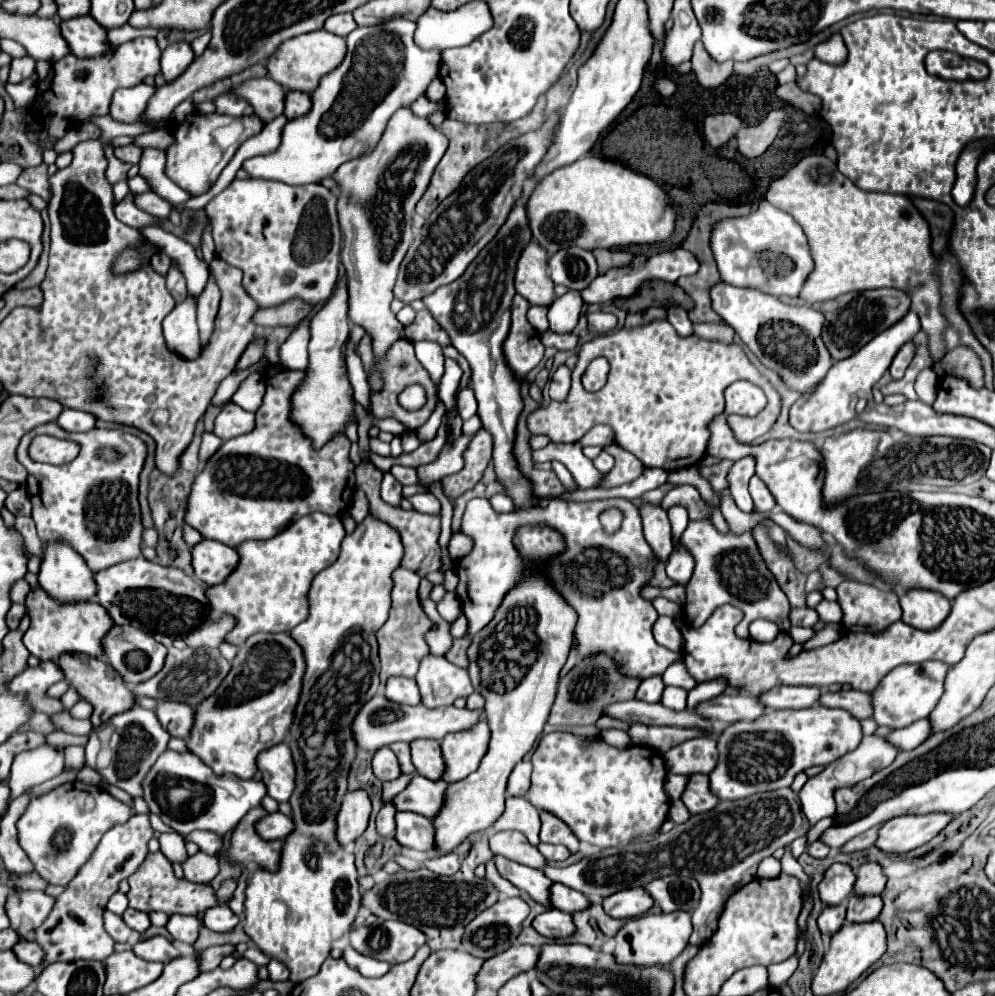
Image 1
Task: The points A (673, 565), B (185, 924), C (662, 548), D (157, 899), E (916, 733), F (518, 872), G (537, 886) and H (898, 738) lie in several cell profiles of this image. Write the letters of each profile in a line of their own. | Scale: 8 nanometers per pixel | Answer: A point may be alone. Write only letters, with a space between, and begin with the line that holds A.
A
B
C
D
E H
F G

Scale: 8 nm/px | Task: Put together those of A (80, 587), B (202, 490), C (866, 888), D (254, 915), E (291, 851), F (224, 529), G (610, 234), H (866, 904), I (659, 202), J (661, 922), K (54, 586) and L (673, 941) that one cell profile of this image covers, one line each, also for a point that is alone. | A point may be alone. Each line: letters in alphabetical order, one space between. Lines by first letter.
A K
B F
C
D E
G I
H
J L

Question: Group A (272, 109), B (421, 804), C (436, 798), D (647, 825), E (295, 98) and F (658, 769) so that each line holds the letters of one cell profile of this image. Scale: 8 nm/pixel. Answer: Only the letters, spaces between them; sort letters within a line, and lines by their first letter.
A
B C
D F
E

